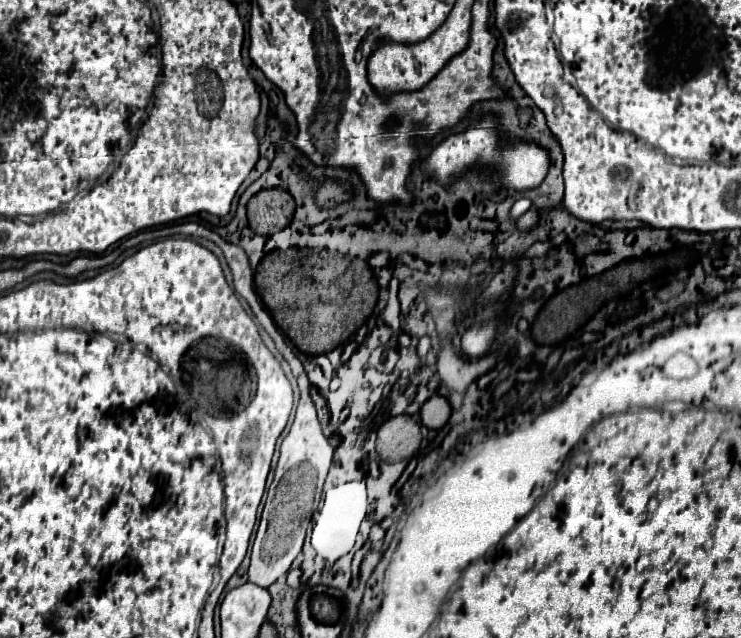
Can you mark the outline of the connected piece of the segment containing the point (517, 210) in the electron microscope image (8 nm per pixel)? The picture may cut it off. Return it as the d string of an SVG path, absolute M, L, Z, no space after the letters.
M520 198L513 204L510 210L510 216L514 219L517 219L527 210L529 210L531 206L532 202L528 198Z

